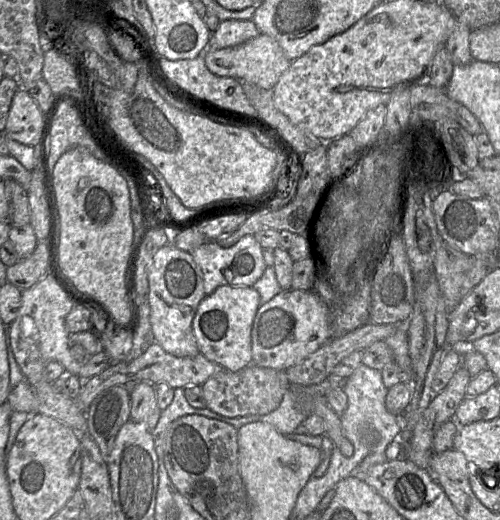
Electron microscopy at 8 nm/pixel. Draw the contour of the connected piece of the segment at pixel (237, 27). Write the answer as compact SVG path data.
M224 20L211 33L207 50L220 50L237 46L260 34L252 20Z

